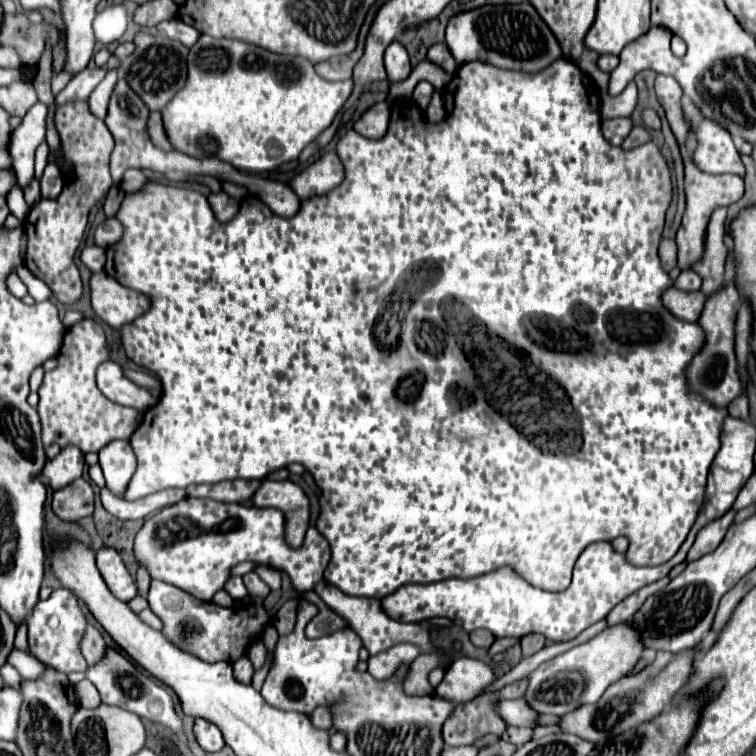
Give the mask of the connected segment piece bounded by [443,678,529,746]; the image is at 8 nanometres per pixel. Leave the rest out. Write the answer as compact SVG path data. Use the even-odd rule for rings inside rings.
M521 678L519 682L515 684L507 684L503 686L501 690L495 690L495 692L487 692L471 702L465 702L465 704L457 704L455 712L451 714L451 718L447 720L447 724L443 726L443 738L445 738L445 744L447 746L467 746L467 744L475 744L477 740L481 740L483 736L487 734L495 734L497 738L503 736L507 724L503 722L503 718L495 712L495 704L501 702L501 700L513 700L513 698L521 698L525 696L525 690L527 690L527 678Z

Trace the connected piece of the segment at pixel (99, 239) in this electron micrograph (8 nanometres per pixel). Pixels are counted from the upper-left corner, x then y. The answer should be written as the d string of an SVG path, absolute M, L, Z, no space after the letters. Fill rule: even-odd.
M107 218L95 230L95 246L107 248L107 246L115 244L121 238L121 234L123 234L123 226L115 218L113 220Z

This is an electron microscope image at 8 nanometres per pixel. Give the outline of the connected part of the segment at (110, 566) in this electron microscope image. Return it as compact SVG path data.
M101 546L95 552L95 556L97 556L97 568L99 568L107 588L111 590L111 594L123 602L129 602L131 598L135 598L137 596L135 580L129 576L117 550Z

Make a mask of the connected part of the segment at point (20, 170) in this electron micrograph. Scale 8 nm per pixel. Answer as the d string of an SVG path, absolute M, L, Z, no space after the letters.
M37 102L33 108L29 108L21 124L11 134L9 154L21 188L25 188L33 178L33 156L35 156L35 148L45 140L47 114L49 114L49 106Z

